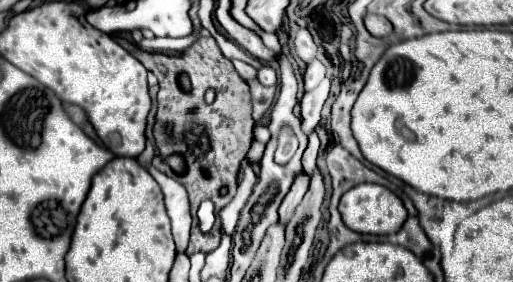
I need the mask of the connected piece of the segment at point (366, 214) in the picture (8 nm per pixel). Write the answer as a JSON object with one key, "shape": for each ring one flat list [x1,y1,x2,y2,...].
{"shape":[[360,184,348,190,348,194,340,198,340,214,344,218,344,224,360,234,394,234,402,228,408,216,402,200,380,184]]}

